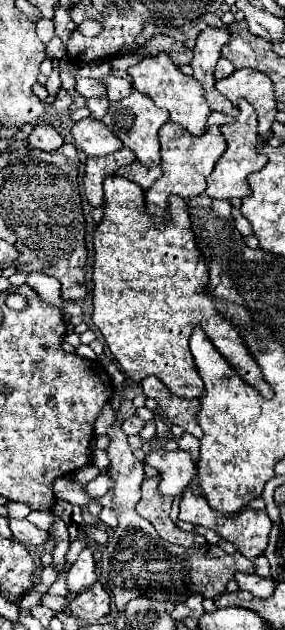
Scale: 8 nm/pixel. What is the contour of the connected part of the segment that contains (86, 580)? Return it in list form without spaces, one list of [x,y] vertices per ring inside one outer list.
[[[84,549],[80,553],[78,561],[72,565],[72,569],[66,575],[66,583],[68,583],[68,593],[74,595],[88,591],[88,587],[96,583],[96,563],[90,549]]]

